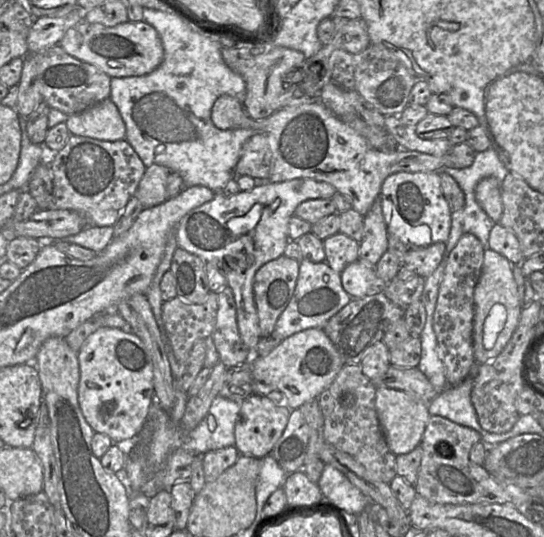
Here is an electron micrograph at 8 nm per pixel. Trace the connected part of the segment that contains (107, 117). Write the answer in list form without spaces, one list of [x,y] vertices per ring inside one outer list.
[[[110,98],[88,108],[87,110],[69,115],[66,121],[71,135],[90,137],[102,141],[117,141],[126,138],[126,127],[122,116]]]

